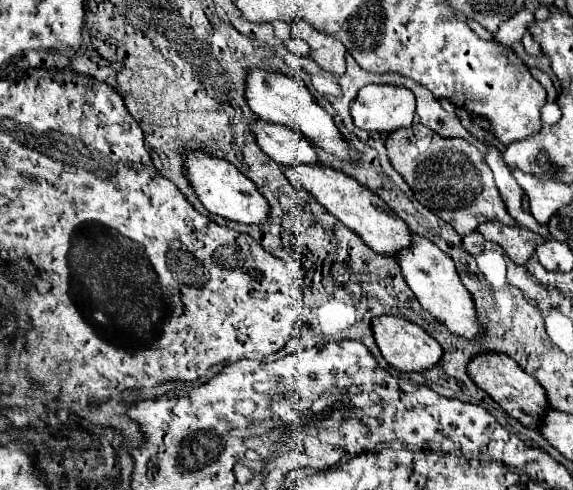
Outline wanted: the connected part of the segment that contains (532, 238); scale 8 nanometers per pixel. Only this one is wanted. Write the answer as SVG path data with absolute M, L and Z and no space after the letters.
M484 222L478 226L478 232L496 244L500 244L508 258L516 264L526 264L534 250L544 242L544 238L520 224L506 226L502 222Z

